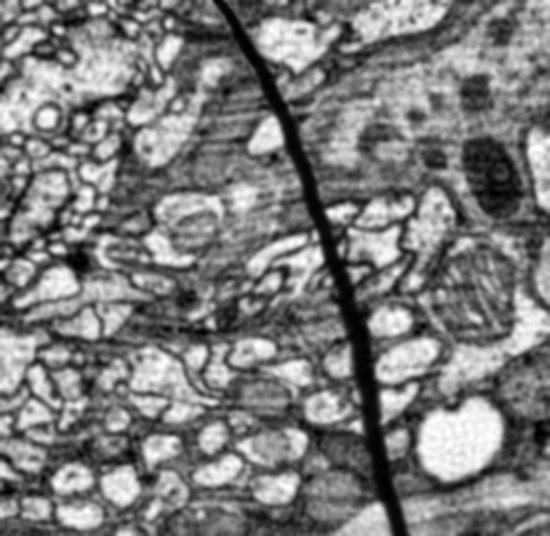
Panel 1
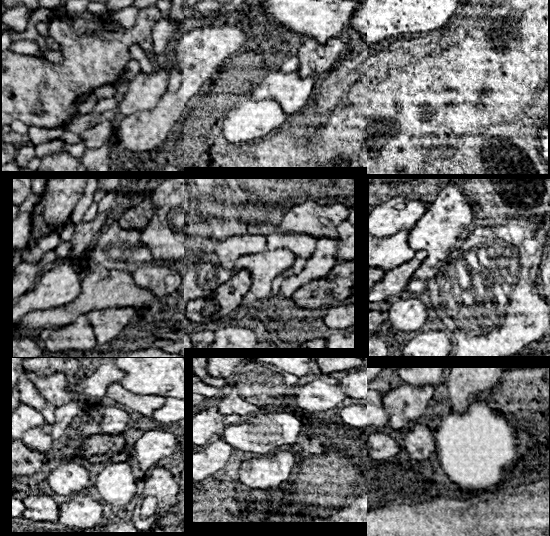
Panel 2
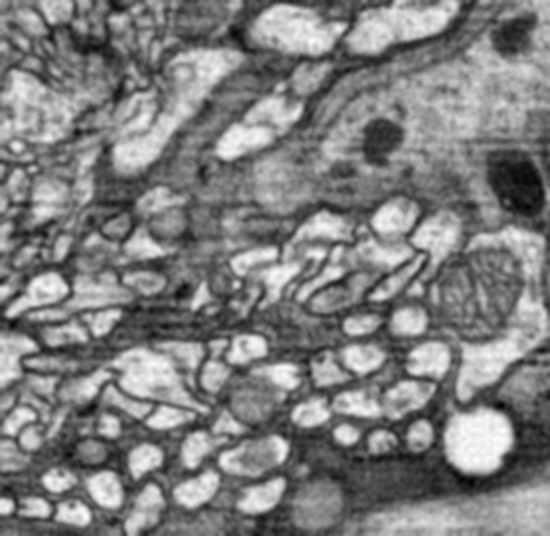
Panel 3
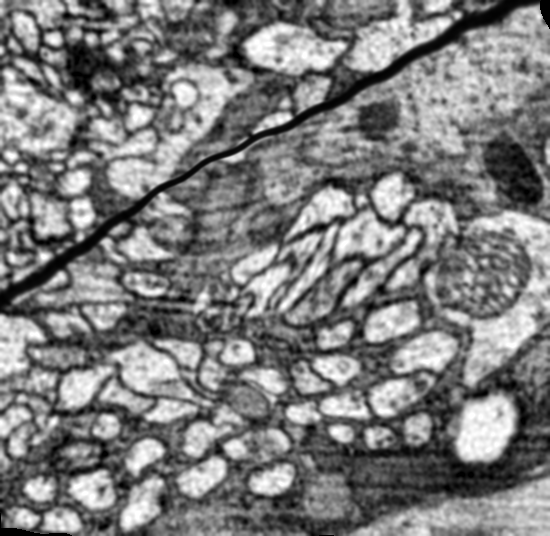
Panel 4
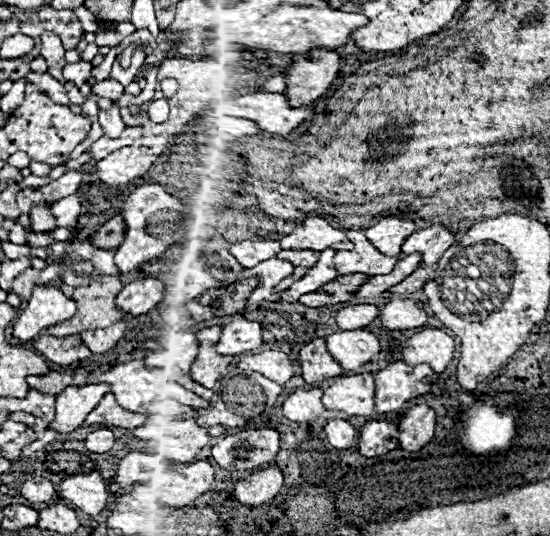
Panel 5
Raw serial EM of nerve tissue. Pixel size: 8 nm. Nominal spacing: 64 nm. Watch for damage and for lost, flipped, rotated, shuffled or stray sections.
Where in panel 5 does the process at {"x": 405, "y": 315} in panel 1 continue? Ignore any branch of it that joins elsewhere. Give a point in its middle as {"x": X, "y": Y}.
{"x": 402, "y": 315}

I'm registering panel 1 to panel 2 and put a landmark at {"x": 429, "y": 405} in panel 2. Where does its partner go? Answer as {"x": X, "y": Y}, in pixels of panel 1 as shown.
{"x": 408, "y": 405}

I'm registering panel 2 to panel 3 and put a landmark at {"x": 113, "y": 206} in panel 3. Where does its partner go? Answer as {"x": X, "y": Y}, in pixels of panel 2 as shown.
{"x": 133, "y": 196}

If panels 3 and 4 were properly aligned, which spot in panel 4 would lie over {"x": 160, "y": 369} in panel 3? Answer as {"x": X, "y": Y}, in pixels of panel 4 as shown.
{"x": 163, "y": 364}

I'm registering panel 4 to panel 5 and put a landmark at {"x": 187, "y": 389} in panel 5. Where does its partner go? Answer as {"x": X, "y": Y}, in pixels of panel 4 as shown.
{"x": 193, "y": 391}

